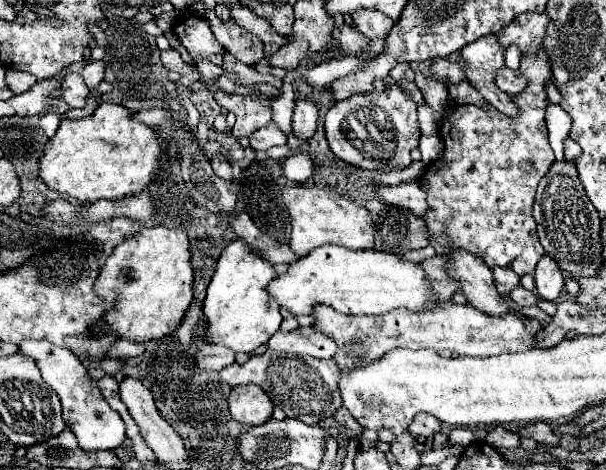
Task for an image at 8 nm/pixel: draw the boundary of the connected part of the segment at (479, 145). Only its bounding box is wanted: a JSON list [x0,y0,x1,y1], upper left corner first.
[419,44,555,276]

